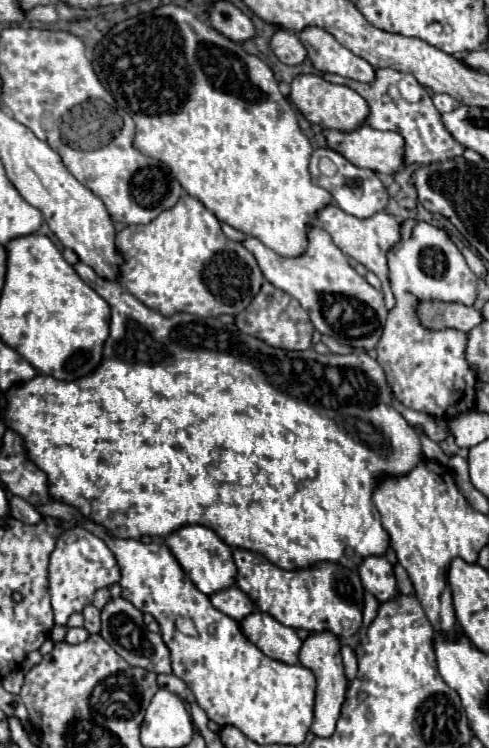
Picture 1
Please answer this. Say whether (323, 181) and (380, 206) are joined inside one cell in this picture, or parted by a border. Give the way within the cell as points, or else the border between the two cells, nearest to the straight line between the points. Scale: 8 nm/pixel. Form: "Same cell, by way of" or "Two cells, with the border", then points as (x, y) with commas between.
Same cell, by way of (365, 203)

